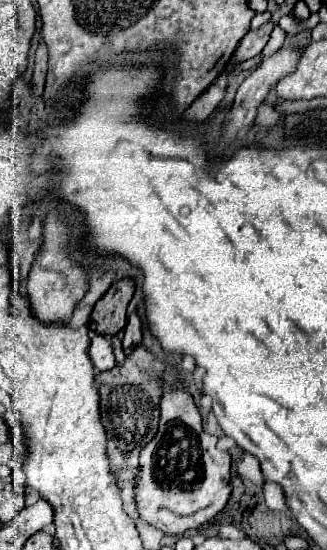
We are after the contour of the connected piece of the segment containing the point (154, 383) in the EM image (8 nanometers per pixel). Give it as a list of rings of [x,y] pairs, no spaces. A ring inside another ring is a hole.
[[[136,345],[132,355],[126,357],[122,365],[116,365],[110,371],[102,371],[96,375],[96,385],[100,393],[100,413],[108,439],[122,451],[142,449],[158,431],[160,419],[160,375],[164,363],[158,361],[146,347]]]

